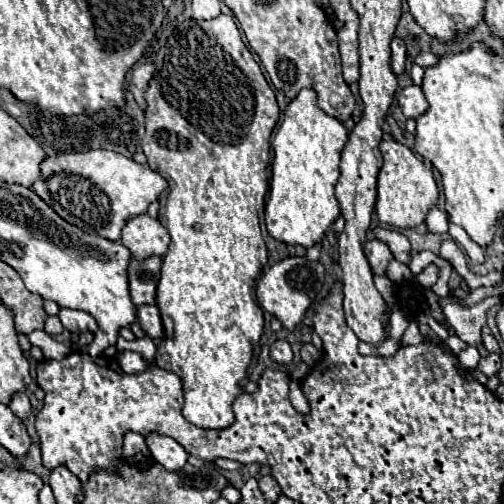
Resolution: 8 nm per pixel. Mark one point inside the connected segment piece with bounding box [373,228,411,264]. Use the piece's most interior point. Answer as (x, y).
(401, 249)

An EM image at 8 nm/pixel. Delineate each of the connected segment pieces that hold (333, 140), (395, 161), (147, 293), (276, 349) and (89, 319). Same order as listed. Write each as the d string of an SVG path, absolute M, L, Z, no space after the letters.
M301 90L297 98L293 98L291 104L287 106L283 122L273 138L273 166L271 166L269 200L265 204L265 224L267 232L275 240L293 246L299 244L303 248L311 248L325 238L325 232L341 214L339 202L335 198L335 184L339 180L339 160L345 144L347 144L347 128L333 116L327 116L317 106L317 96L313 90Z
M393 138L383 140L379 146L383 154L383 166L377 176L377 202L375 212L379 222L395 228L415 228L423 224L427 212L435 208L439 198L439 188L435 184L431 168L423 164L405 144L395 142Z
M151 256L143 262L131 258L131 264L129 264L129 290L131 290L131 298L133 298L135 306L155 304L159 268L161 268L161 258L159 256Z
M277 340L271 344L271 350L269 350L269 356L273 362L281 364L281 366L287 366L291 364L293 360L293 352L291 352L291 344L285 342L285 340Z
M61 308L59 312L59 320L63 322L63 326L73 332L73 334L81 334L81 332L97 332L97 322L91 314L81 312L81 310L69 310L69 308Z

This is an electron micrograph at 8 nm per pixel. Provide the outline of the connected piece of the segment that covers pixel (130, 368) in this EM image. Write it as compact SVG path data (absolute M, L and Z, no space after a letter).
M123 352L117 356L119 360L119 366L127 372L127 374L137 374L137 372L143 372L151 366L151 362L147 362L141 354L137 352Z

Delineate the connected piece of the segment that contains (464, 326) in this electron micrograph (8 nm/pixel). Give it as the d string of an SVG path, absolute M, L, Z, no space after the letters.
M447 296L441 298L441 310L447 318L447 322L453 326L455 334L467 344L467 346L479 346L481 344L481 328L485 326L485 312L491 306L501 304L501 296L489 296L481 300L475 306L461 306L457 298Z

